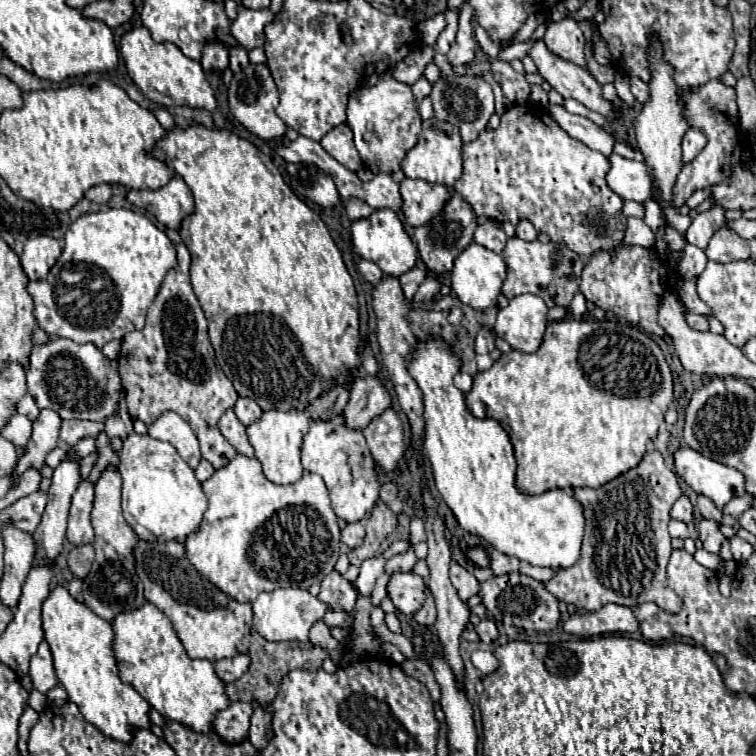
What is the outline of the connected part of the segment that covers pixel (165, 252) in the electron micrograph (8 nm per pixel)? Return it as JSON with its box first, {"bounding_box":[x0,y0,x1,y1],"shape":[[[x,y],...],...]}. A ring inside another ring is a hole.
{"bounding_box":[28,209,176,347],"shape":[[[104,209],[98,213],[86,213],[68,227],[64,251],[50,269],[48,277],[28,283],[28,293],[36,305],[36,321],[48,333],[48,337],[66,337],[76,343],[94,343],[104,347],[112,339],[122,339],[132,329],[144,327],[148,307],[152,305],[164,275],[174,269],[176,263],[174,243],[142,213],[132,209]]]}

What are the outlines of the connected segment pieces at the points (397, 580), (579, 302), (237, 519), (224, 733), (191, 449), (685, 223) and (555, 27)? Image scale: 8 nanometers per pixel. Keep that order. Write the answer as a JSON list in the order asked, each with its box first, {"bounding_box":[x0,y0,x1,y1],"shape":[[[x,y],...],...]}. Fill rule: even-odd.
[{"bounding_box":[388,573,426,615],"shape":[[[396,573],[388,583],[388,595],[398,611],[412,615],[426,601],[426,583],[414,573]]]},{"bounding_box":[570,293,586,319],"shape":[[[576,293],[574,299],[572,299],[572,305],[570,305],[570,313],[574,319],[582,319],[582,315],[586,313],[586,299],[582,293]]]},{"bounding_box":[184,455,340,603],"shape":[[[236,455],[226,467],[218,469],[208,481],[204,481],[202,487],[208,497],[208,509],[198,533],[192,533],[184,543],[186,557],[202,577],[234,601],[252,603],[258,593],[280,587],[308,589],[334,569],[340,555],[340,527],[338,517],[330,507],[328,489],[322,477],[304,471],[300,481],[292,485],[276,485],[264,477],[256,457]]]},{"bounding_box":[214,701,252,745],"shape":[[[236,701],[228,709],[224,709],[216,715],[214,731],[222,737],[222,741],[234,745],[238,741],[248,739],[250,717],[252,717],[252,705]]]},{"bounding_box":[148,411,202,469],"shape":[[[166,411],[162,417],[158,417],[158,421],[154,421],[154,425],[148,429],[148,435],[160,441],[166,441],[170,445],[176,447],[176,451],[180,453],[180,457],[192,467],[196,469],[202,455],[200,455],[200,447],[198,447],[198,439],[194,437],[194,431],[190,429],[190,425],[176,413]]]},{"bounding_box":[652,181,690,236],"shape":[[[652,181],[652,197],[654,200],[658,202],[658,204],[664,209],[665,215],[669,221],[669,223],[677,230],[682,233],[682,236],[685,236],[685,232],[687,231],[688,227],[690,226],[690,217],[681,215],[678,209],[664,205],[664,203],[660,203],[658,199],[656,199],[656,186]]]},{"bounding_box":[544,17,586,67],"shape":[[[566,17],[558,23],[550,23],[546,29],[546,35],[544,35],[544,43],[554,55],[558,55],[570,63],[576,63],[580,67],[586,67],[584,35],[574,19]]]}]

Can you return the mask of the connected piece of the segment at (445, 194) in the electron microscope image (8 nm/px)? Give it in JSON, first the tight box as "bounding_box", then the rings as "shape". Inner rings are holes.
{"bounding_box":[400,179,450,227],"shape":[[[404,179],[400,183],[400,193],[404,201],[404,221],[412,227],[426,225],[444,209],[446,201],[450,199],[450,191],[446,185],[428,183],[422,179]]]}

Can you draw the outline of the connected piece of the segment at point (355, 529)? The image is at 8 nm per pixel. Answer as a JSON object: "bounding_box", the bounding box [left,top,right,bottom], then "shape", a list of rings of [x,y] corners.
{"bounding_box":[342,523,364,549],"shape":[[[348,523],[346,529],[342,531],[342,543],[346,547],[354,549],[354,547],[362,545],[362,541],[364,541],[364,527],[362,527],[362,523]]]}

